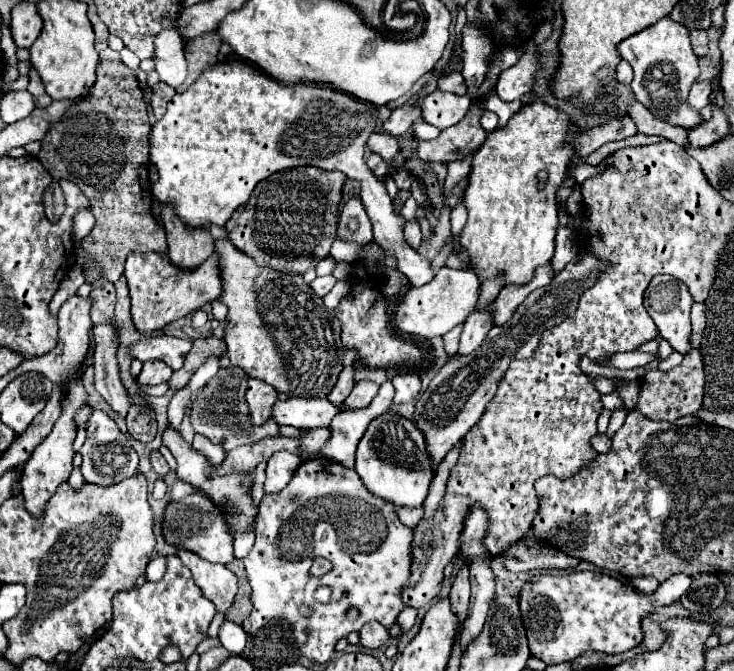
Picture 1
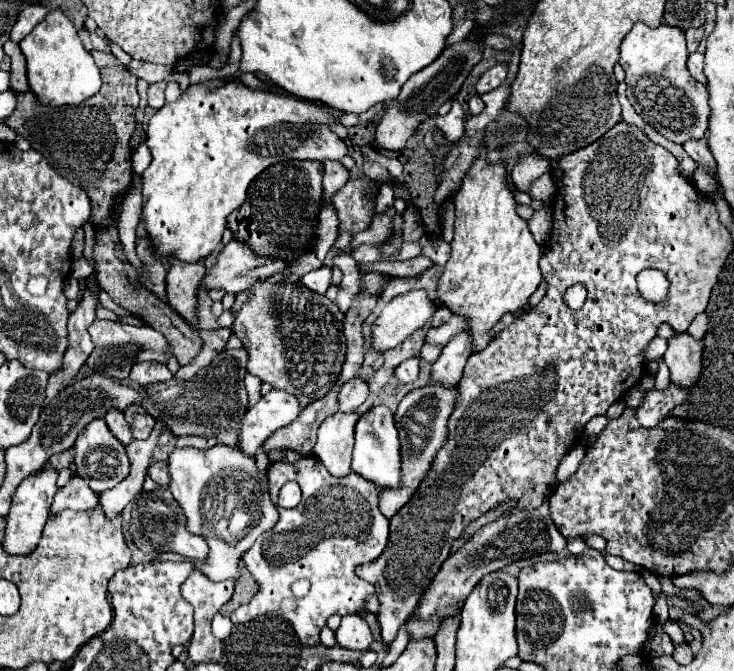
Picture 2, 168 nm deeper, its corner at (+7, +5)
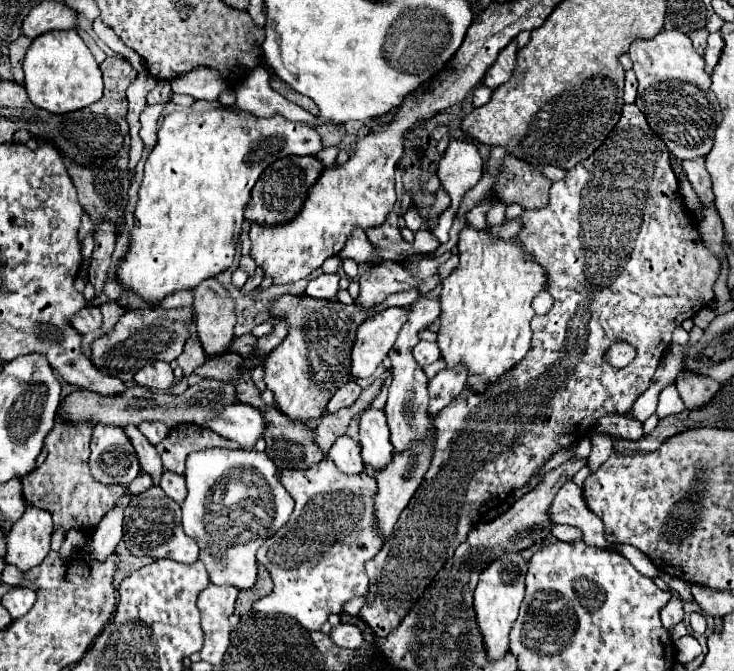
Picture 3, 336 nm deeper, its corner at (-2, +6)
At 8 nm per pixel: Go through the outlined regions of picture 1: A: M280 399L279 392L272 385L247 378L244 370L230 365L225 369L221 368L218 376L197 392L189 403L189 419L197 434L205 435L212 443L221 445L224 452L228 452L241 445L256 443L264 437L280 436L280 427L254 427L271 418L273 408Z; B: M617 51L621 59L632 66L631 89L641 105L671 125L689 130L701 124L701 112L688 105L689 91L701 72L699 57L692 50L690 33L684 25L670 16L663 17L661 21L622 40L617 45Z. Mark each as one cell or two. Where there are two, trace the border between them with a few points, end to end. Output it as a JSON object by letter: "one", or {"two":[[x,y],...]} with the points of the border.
{"A":{"two":[[247,378],[244,388],[244,400],[247,404],[248,417],[255,423]]},"B":"one"}

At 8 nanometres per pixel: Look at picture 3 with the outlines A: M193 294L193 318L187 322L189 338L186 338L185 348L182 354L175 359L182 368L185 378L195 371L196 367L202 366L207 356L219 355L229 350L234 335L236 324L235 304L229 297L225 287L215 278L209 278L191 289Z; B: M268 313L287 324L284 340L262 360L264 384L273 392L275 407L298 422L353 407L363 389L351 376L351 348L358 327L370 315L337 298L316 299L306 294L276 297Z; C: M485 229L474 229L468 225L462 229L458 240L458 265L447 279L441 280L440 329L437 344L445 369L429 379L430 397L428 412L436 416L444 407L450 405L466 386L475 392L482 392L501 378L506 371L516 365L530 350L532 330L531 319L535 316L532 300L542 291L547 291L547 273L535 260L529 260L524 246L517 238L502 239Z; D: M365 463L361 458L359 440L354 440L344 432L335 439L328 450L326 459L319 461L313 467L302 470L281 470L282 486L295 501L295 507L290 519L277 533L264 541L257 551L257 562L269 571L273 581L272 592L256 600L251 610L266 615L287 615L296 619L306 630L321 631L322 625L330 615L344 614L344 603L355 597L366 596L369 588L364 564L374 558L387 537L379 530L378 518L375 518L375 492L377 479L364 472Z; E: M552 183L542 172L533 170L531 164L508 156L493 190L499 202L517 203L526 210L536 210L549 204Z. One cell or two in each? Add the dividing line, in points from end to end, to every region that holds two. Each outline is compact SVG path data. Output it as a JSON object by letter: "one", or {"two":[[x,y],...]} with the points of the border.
{"A":{"two":[[194,319],[199,343],[207,355]]},"B":{"two":[[351,376],[329,399],[325,407],[326,411]]},"C":{"two":[[445,368],[452,368],[455,365],[463,364],[467,370],[467,385]]},"D":{"two":[[326,456],[341,472],[357,473],[361,470],[363,471]]},"E":"one"}

